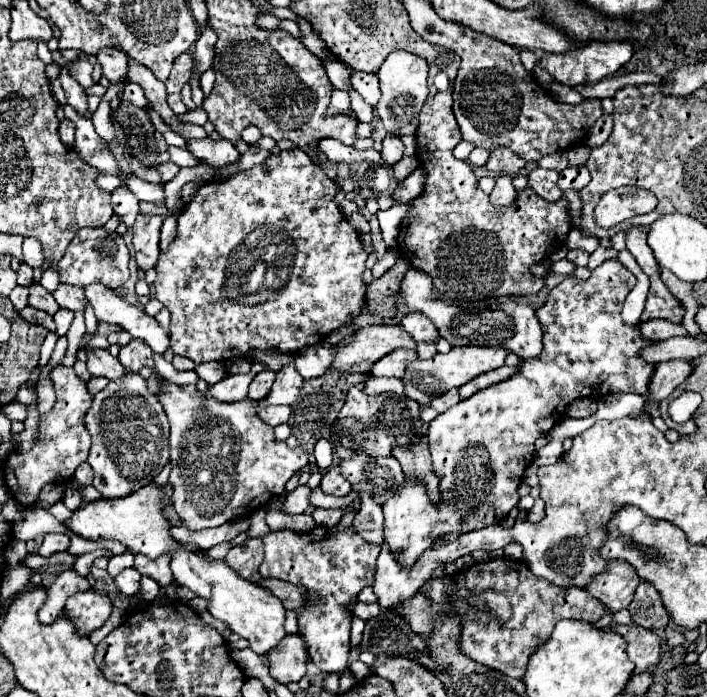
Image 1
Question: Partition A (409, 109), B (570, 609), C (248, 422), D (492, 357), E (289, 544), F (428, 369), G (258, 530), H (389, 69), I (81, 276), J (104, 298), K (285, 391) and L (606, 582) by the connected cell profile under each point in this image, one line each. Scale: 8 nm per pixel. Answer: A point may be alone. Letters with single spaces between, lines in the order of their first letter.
A H
B
C
D F
E
G
I
J
K
L

